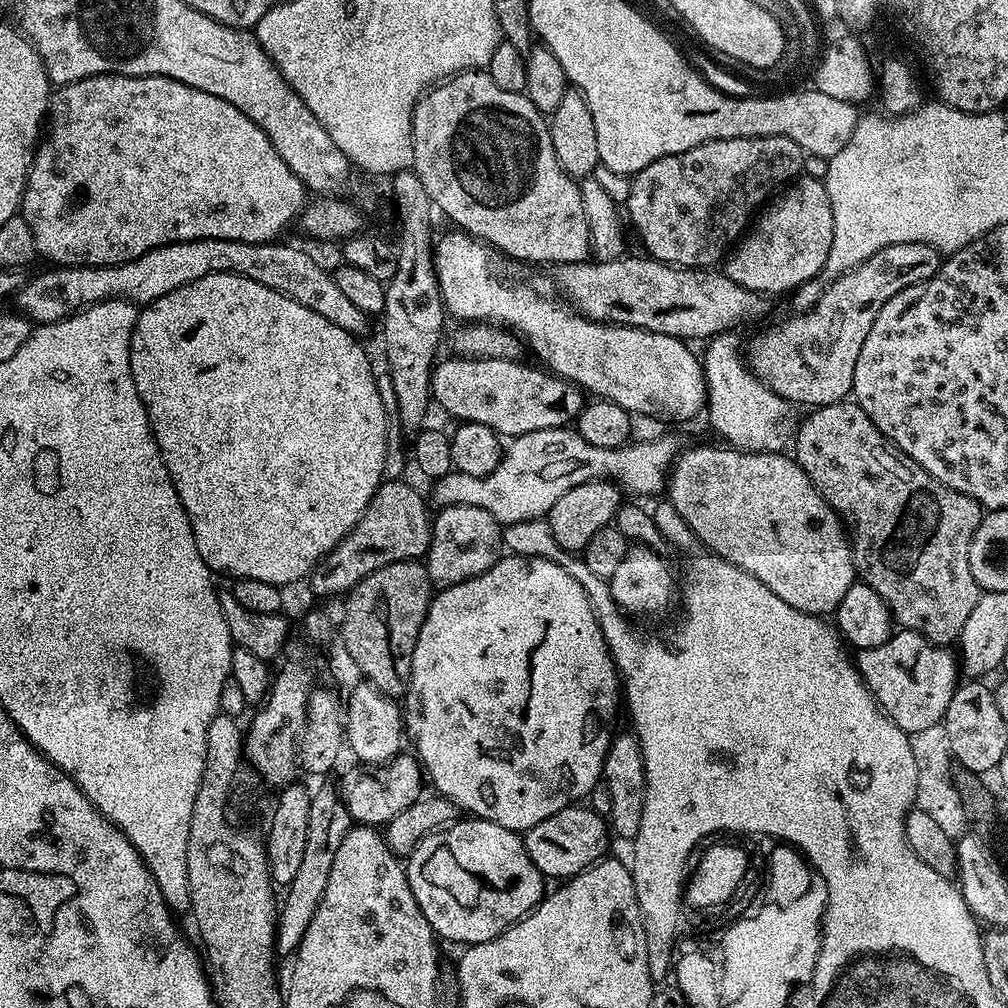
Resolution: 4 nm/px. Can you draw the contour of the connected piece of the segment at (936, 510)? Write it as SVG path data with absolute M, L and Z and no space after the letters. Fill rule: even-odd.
M824 402L819 406L813 407L809 412L812 413L801 422L800 429L797 432L795 429L794 432L794 444L796 440L794 459L797 464L802 466L802 470L810 478L810 482L820 492L825 502L840 517L850 541L852 561L856 567L857 577L863 583L871 586L882 597L889 612L892 614L893 621L901 629L917 632L920 636L924 636L929 644L948 646L951 645L951 640L952 643L959 641L960 632L963 626L966 625L969 615L973 613L974 606L978 605L978 600L982 593L978 582L974 578L974 574L970 570L970 542L974 538L974 530L978 530L980 525L982 515L980 503L974 498L970 498L966 494L962 494L958 490L938 482L938 478L934 478L925 468L918 466L918 462L914 462L914 458L910 458L906 453L901 452L892 441L887 440L880 433L878 426L874 426L874 422L868 417L866 410L862 410L859 404L855 402L841 402L839 404Z

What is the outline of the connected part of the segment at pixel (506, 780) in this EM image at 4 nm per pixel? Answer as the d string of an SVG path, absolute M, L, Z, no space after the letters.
M504 554L497 564L490 566L490 570L461 584L450 584L437 591L420 627L412 655L412 671L402 696L403 727L416 743L415 755L427 779L428 776L432 779L436 787L433 789L452 801L457 809L464 811L465 808L468 811L465 813L498 826L506 826L517 834L527 832L538 822L550 818L550 814L558 814L558 810L569 807L573 802L583 801L592 788L601 783L604 755L608 753L610 743L608 719L616 708L616 691L622 688L621 681L620 684L616 681L618 669L604 640L604 629L596 620L595 607L584 593L583 585L578 580L576 582L560 565L547 560L546 556Z

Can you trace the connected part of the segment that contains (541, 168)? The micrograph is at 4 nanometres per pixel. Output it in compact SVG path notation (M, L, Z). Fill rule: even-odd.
M465 70L458 72L455 76L447 77L443 82L437 83L425 91L412 111L412 164L433 205L439 211L441 208L456 223L453 225L457 229L467 232L469 236L475 236L477 240L482 240L485 244L493 246L511 259L527 262L529 265L556 264L555 266L563 266L581 263L589 255L588 223L585 220L580 188L565 175L556 160L554 146L551 144L549 121L534 107L524 92L502 90L502 86L498 86L498 82L494 82L494 78L490 78L487 71Z

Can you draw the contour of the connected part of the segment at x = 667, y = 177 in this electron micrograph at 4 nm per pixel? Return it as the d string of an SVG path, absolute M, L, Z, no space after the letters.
M755 136L711 140L677 156L663 156L637 172L631 181L633 184L628 192L627 219L628 216L632 219L632 224L648 251L645 253L651 259L678 268L715 269L729 255L733 245L745 235L761 205L773 193L783 189L803 173L805 155L798 142L785 136Z

